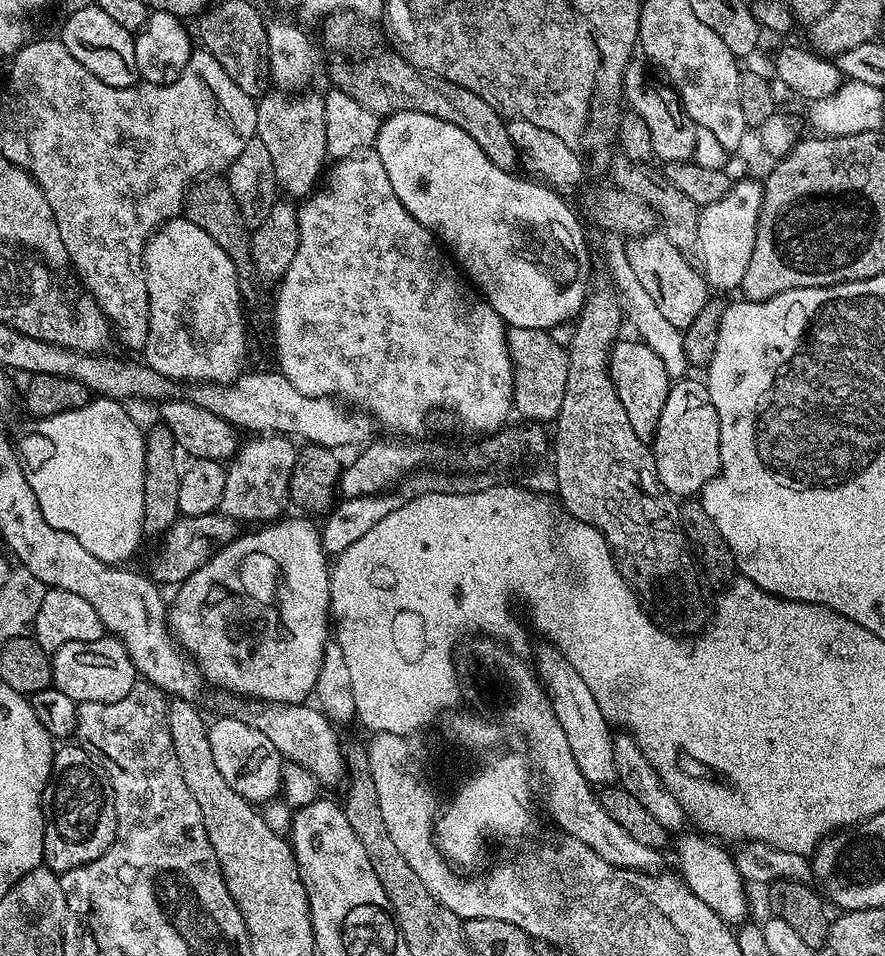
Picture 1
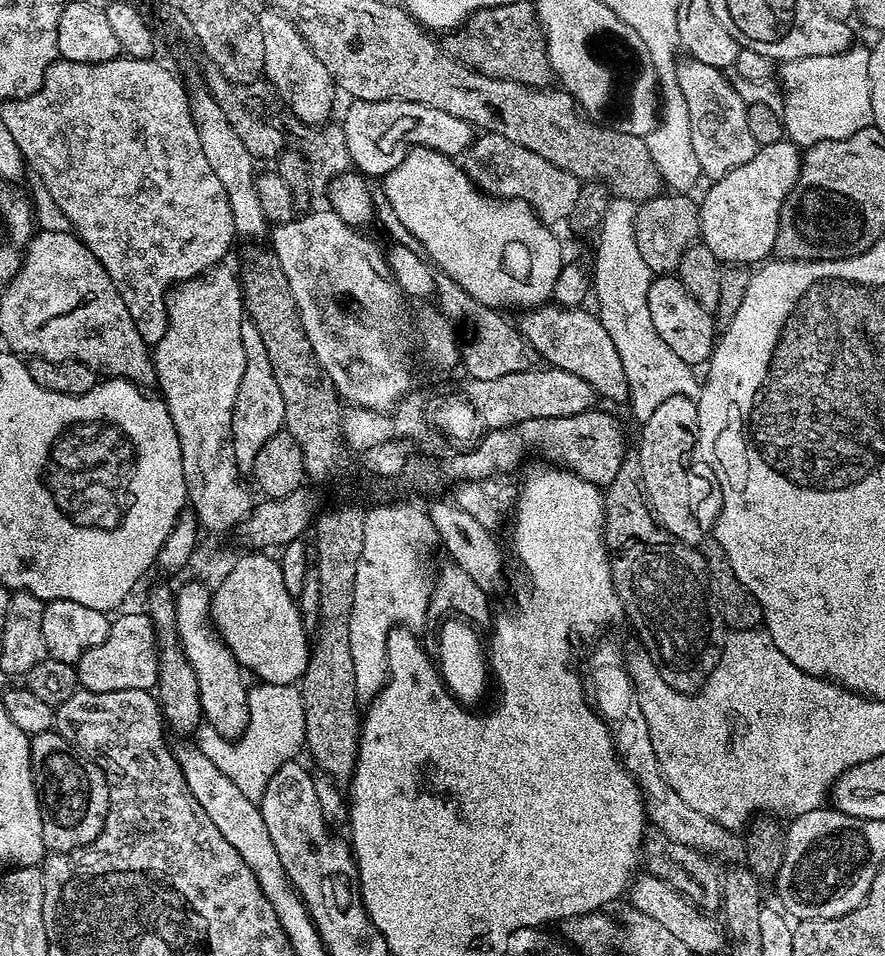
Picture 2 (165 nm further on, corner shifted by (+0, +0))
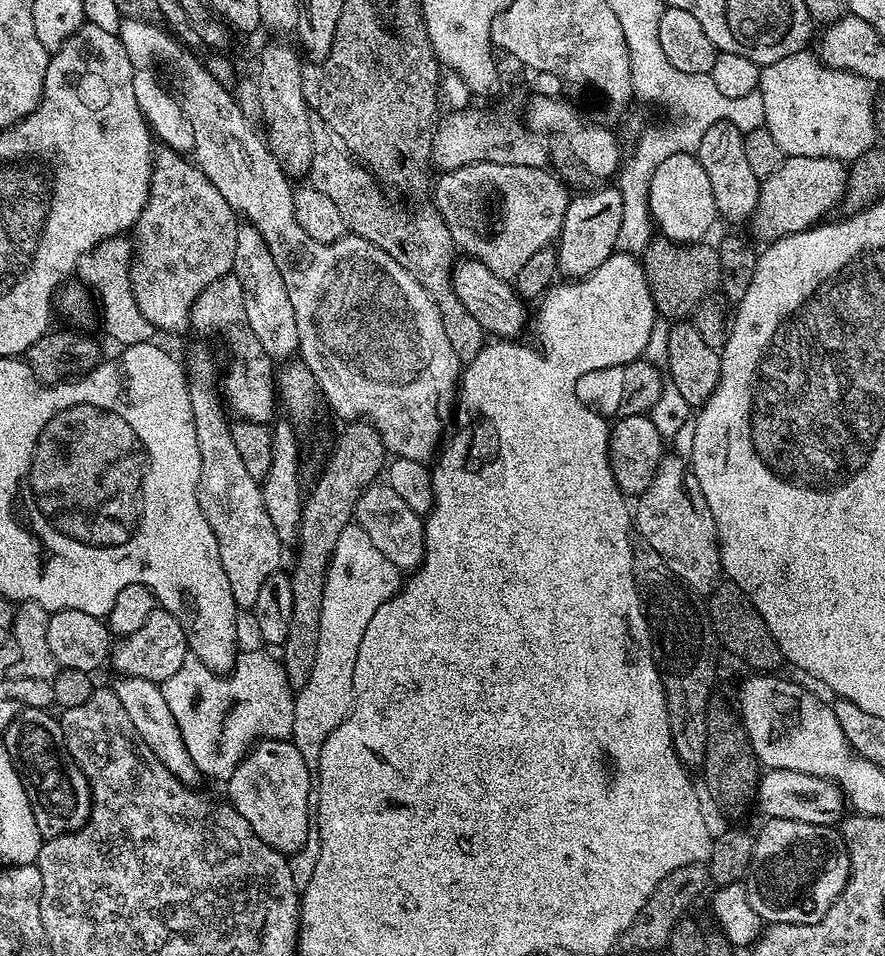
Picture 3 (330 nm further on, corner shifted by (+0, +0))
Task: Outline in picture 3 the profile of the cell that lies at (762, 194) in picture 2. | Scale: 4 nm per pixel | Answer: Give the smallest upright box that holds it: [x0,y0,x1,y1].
[750,156,848,242]

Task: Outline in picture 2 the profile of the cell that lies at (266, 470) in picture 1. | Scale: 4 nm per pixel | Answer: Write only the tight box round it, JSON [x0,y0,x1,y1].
[232,319,286,470]

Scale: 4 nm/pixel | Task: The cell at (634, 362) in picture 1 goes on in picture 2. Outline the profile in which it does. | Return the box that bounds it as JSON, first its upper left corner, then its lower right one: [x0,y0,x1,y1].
[518,302,628,404]

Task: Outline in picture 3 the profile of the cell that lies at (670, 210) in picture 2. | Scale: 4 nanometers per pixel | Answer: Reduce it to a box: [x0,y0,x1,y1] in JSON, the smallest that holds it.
[642,238,720,322]

